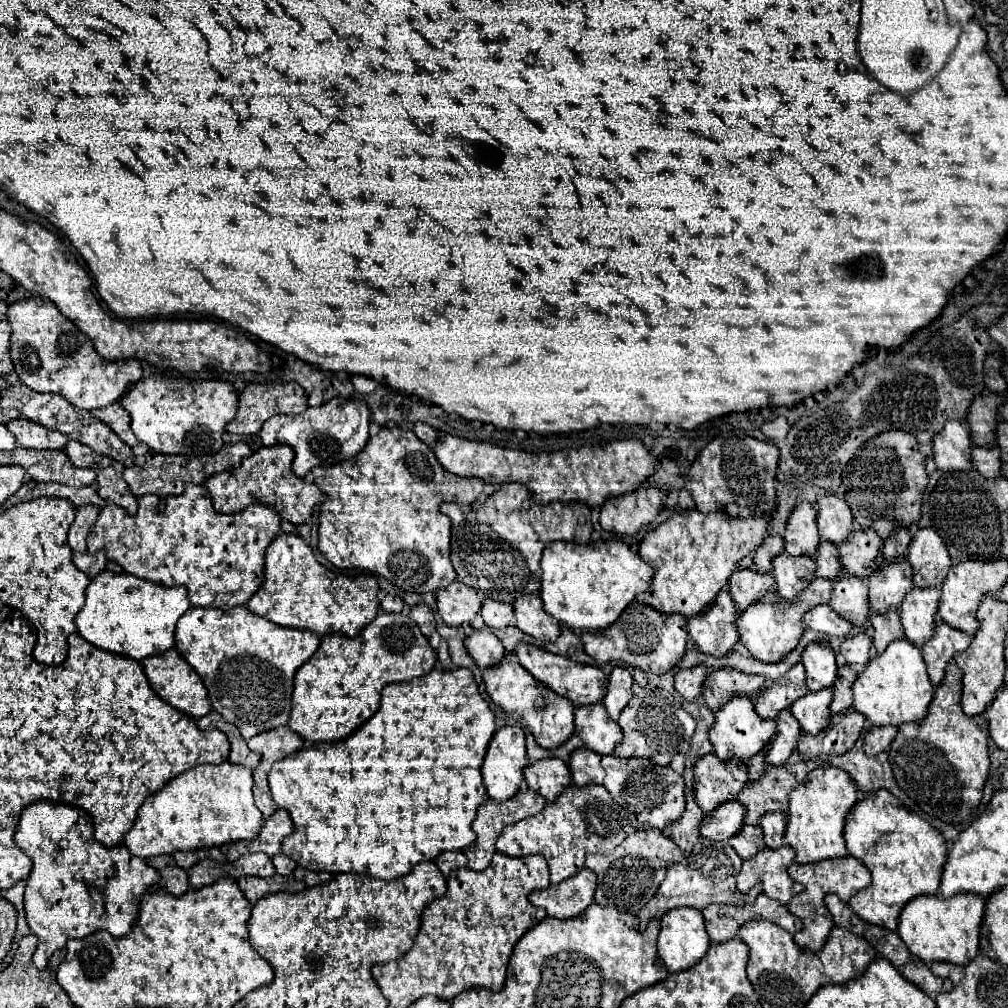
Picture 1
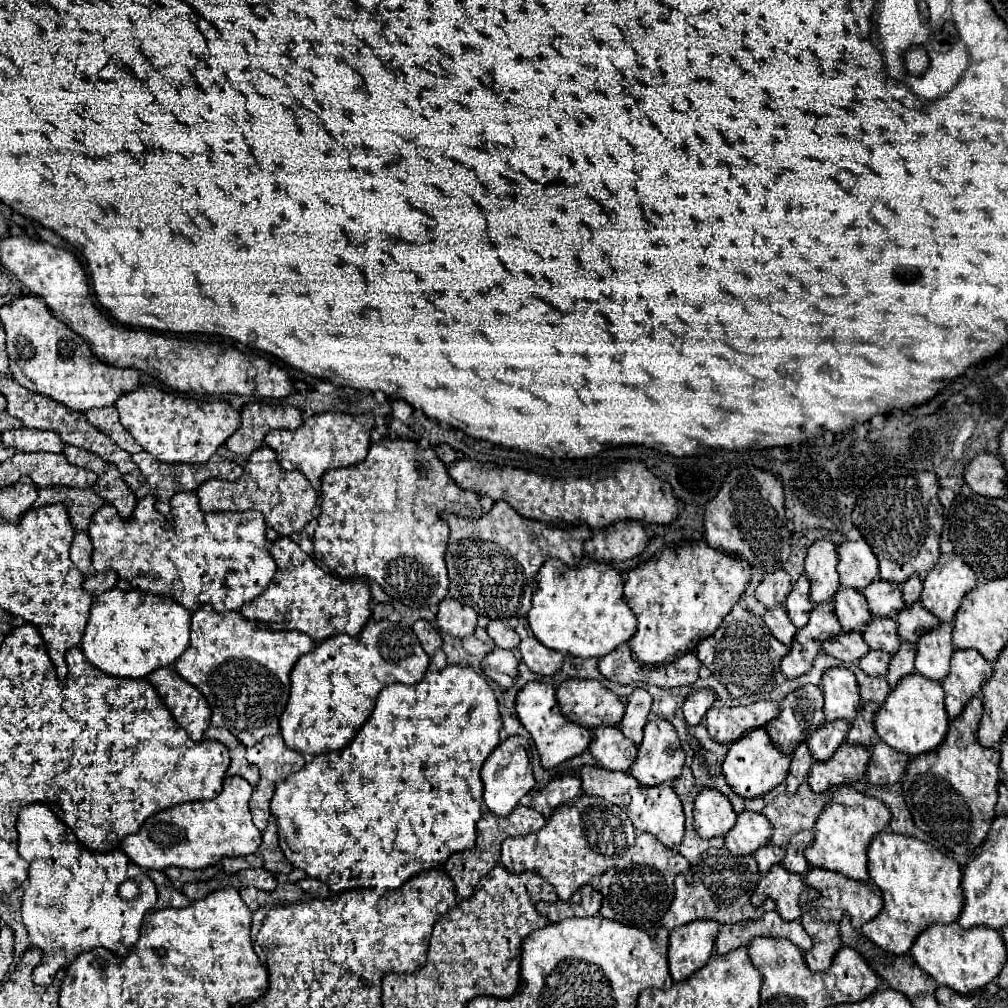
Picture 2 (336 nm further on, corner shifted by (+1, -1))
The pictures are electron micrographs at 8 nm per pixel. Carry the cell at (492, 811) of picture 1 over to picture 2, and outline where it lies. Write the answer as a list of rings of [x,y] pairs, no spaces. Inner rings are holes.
[[[517,806],[509,816],[497,816],[493,812],[485,812],[479,822],[477,822],[477,842],[471,850],[465,852],[457,852],[453,856],[449,856],[449,860],[445,862],[445,872],[451,876],[451,880],[455,882],[455,892],[459,898],[469,898],[473,894],[473,888],[477,886],[477,882],[499,862],[499,848],[501,842],[507,836],[519,836],[519,834],[531,834],[541,830],[545,824],[545,818],[541,816],[541,812],[537,812],[531,806]]]

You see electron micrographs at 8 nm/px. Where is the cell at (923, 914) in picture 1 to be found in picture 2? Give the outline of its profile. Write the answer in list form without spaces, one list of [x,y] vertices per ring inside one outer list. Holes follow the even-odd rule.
[[[953,922],[953,924],[933,924],[925,928],[925,932],[917,936],[911,948],[911,958],[937,984],[949,986],[959,994],[969,994],[971,990],[989,984],[1001,972],[1007,960],[1007,952],[1001,932],[993,932],[993,928],[965,930],[957,922]]]

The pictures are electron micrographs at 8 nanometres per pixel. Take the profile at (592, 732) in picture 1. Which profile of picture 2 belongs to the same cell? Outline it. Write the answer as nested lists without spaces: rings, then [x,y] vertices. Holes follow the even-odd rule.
[[[597,726],[591,732],[593,740],[589,744],[589,752],[599,762],[599,766],[627,772],[637,756],[637,746],[625,738],[617,726]]]

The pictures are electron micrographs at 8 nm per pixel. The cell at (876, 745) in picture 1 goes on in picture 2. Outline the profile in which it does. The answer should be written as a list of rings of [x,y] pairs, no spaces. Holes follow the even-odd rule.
[[[879,742],[873,746],[871,752],[871,760],[867,766],[867,780],[871,784],[891,786],[903,776],[907,762],[909,756],[901,756],[901,752],[893,752],[893,748]]]

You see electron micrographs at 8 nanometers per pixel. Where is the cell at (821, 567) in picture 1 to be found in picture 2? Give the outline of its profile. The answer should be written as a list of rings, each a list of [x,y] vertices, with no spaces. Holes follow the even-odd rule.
[[[839,588],[833,602],[843,632],[859,630],[859,626],[863,626],[871,618],[863,592],[853,592],[853,588]]]

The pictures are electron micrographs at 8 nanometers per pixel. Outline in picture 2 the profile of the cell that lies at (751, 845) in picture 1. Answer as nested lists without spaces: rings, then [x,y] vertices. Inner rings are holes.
[[[765,844],[765,846],[757,848],[757,852],[755,852],[753,856],[755,856],[755,860],[757,860],[759,872],[765,874],[773,864],[781,864],[781,862],[783,862],[785,850],[783,850],[783,848],[777,848],[777,846],[771,846],[771,844]]]

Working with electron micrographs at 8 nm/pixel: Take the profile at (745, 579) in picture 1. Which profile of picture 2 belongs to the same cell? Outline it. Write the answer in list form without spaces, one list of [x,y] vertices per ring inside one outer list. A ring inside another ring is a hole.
[[[777,606],[777,608],[771,608],[767,610],[767,614],[763,614],[763,620],[765,620],[765,626],[771,630],[771,634],[783,642],[783,644],[791,644],[797,628],[793,626],[793,622],[789,620],[787,616],[787,610],[783,610],[783,606]]]

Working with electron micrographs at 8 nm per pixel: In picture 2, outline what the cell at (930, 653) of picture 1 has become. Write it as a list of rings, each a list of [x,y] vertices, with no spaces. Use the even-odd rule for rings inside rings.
[[[957,648],[951,656],[949,676],[941,682],[945,690],[945,708],[949,718],[961,714],[965,702],[981,692],[983,682],[993,674],[991,664],[977,650]]]

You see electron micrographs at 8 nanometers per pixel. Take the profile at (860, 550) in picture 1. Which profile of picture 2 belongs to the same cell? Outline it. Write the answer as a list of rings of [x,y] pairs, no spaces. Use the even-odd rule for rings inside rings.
[[[873,580],[869,588],[865,588],[865,598],[869,602],[869,610],[875,616],[889,616],[895,618],[905,602],[901,598],[901,588],[897,584],[889,584],[887,580]]]

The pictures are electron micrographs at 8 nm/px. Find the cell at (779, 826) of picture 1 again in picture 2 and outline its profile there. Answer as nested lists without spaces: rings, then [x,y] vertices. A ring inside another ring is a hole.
[[[813,830],[809,832],[797,832],[797,836],[793,836],[789,840],[789,844],[785,846],[785,860],[783,860],[783,866],[791,872],[797,872],[797,874],[805,874],[809,864],[803,856],[803,850],[813,842]]]

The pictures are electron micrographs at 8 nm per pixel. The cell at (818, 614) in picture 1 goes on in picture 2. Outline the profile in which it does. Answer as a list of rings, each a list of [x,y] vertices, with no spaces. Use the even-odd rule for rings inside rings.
[[[841,632],[839,636],[833,636],[833,640],[825,640],[825,644],[821,646],[827,654],[845,662],[857,662],[869,652],[869,646],[861,638],[861,632]]]

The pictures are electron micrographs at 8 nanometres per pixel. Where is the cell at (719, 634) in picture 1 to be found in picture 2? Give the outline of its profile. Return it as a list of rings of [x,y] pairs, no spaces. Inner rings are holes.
[[[739,604],[733,606],[713,636],[703,638],[697,644],[695,652],[701,664],[707,666],[739,700],[749,696],[755,696],[755,702],[769,700],[769,692],[773,692],[773,688],[781,688],[781,680],[785,678],[779,670],[779,662],[785,656],[785,646],[765,628],[761,616],[747,612]]]

